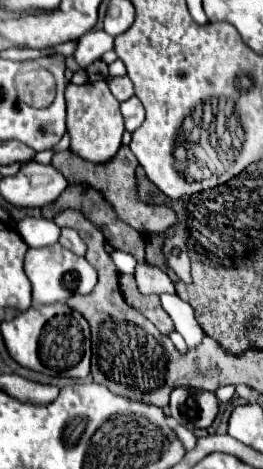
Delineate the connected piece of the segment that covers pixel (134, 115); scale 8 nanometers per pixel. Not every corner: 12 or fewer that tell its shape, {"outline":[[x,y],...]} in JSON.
{"outline":[[138,97],[122,103],[126,129],[134,133],[144,121]]}

